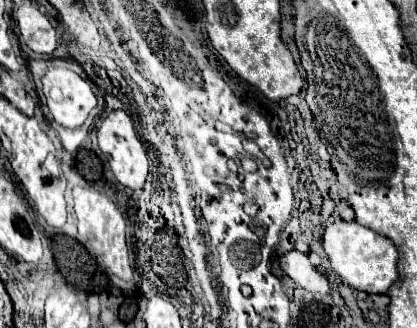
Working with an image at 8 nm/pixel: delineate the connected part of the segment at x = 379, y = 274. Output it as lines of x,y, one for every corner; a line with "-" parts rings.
337,221
327,225
323,235
323,249
329,255
331,269
341,275
343,281
347,281
351,287
365,291
365,293
387,293
389,287
397,281
397,247
389,241
389,237
383,237
375,233
373,229
367,229
359,225
357,221

